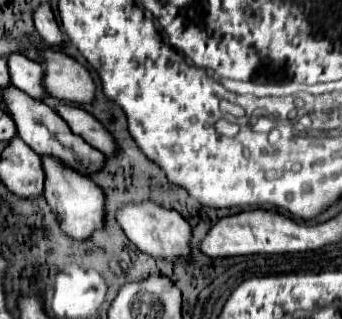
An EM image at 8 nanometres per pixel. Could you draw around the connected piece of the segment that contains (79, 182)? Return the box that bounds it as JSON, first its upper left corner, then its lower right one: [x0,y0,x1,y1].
[42,157,106,241]

